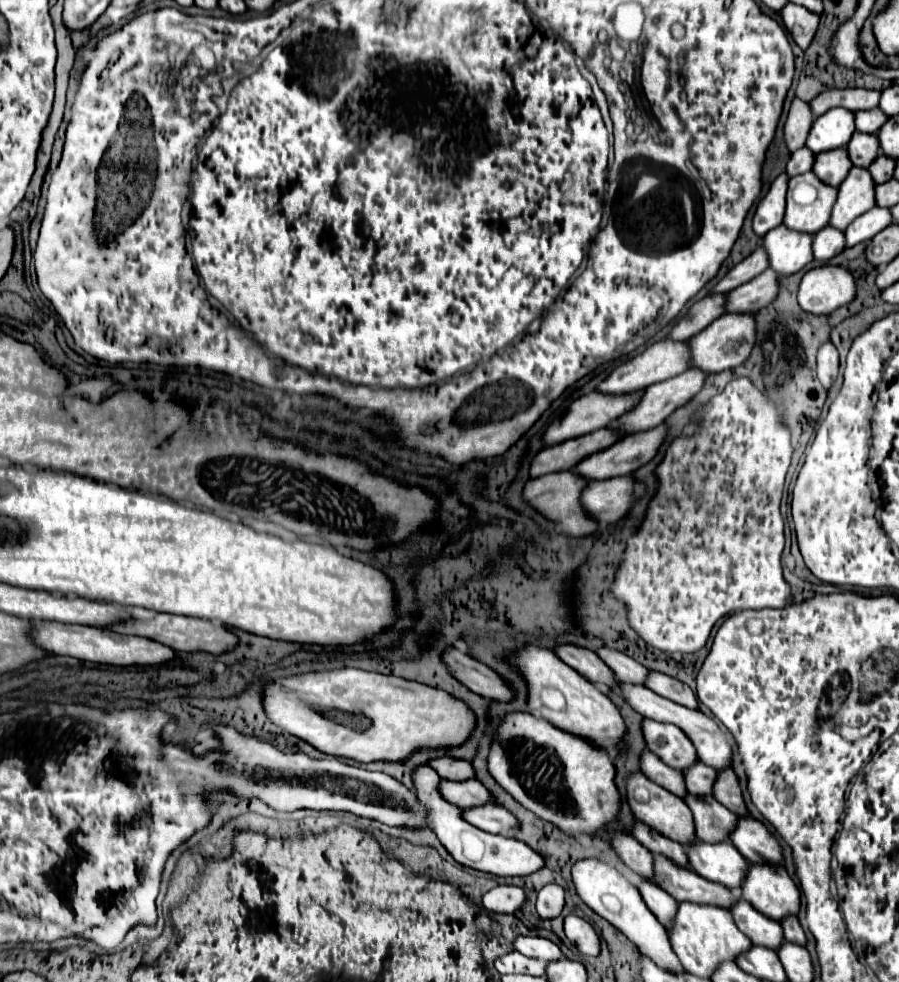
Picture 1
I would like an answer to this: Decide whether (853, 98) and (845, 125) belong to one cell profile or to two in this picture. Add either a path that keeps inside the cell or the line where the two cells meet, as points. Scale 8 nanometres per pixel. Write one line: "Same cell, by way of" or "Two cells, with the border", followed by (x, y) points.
Two cells, with the border (815, 119), (819, 118), (820, 116), (823, 116), (823, 113), (826, 113), (827, 111), (834, 109), (835, 107), (844, 107), (845, 109), (855, 112)

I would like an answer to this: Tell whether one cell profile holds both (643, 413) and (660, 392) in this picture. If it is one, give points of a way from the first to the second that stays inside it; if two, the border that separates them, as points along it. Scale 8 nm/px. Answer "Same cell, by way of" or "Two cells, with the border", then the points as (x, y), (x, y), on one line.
Same cell, by way of (647, 401)

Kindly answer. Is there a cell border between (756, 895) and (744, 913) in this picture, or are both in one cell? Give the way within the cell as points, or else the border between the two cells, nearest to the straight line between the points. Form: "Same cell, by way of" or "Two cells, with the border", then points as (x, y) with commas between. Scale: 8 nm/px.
Two cells, with the border (740, 898), (748, 901), (756, 910), (759, 910), (759, 913), (770, 917), (772, 920), (781, 922)

